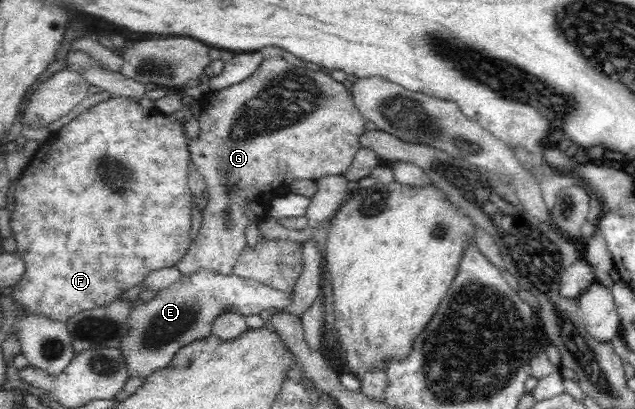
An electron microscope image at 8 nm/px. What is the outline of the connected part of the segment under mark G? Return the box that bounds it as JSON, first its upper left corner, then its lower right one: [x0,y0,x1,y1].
[175,57,367,276]

